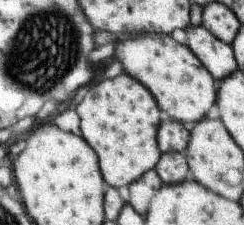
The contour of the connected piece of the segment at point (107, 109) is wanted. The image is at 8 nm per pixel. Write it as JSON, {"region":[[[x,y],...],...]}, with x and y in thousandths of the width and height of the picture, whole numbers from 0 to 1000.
{"region":[[[484,333],[414,356],[402,373],[389,369],[365,396],[365,413],[340,431],[332,467],[316,476],[316,502],[332,511],[332,600],[406,684],[414,760],[443,827],[484,836],[520,822],[529,831],[574,800],[594,769],[639,751],[643,729],[656,724],[668,680],[656,658],[652,582],[676,511],[639,431],[561,347],[537,333]]]}

